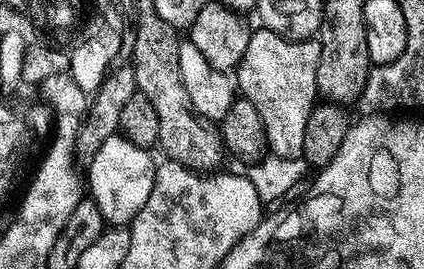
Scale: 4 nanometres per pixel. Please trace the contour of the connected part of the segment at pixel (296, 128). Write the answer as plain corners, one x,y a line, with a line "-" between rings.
256,28
253,29
250,44
246,44
246,52
234,71
239,93
246,100
250,100
254,108
258,108
258,116
262,116
262,124
266,128
269,151
277,158
299,158
304,153
302,143
306,140
306,120
310,120
312,107
318,102
316,77
319,59
319,41
291,42
288,38
278,36
274,32

